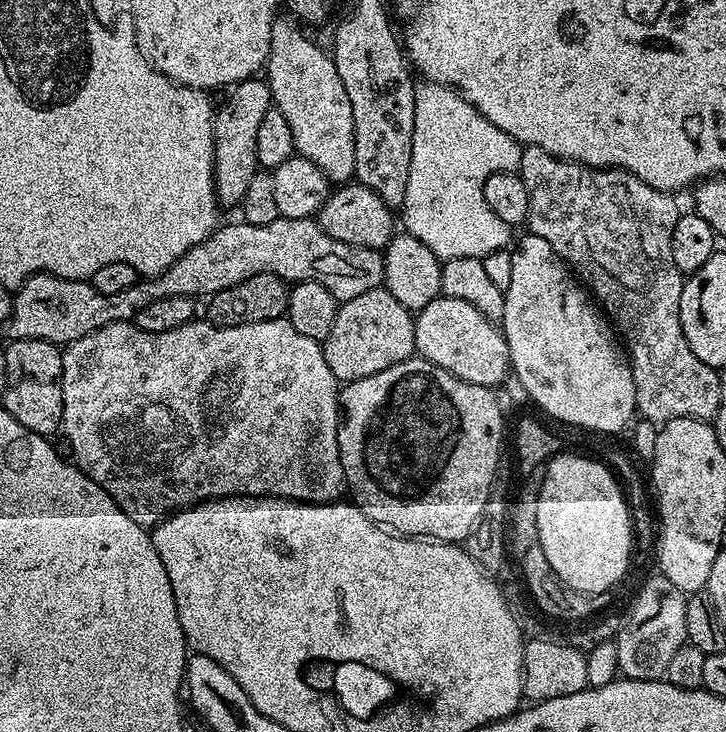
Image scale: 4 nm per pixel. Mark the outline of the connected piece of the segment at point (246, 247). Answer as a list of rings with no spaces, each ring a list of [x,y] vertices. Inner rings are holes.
[[[278,217],[274,222],[266,222],[266,226],[254,226],[237,222],[217,227],[198,246],[186,250],[174,266],[170,266],[162,274],[137,279],[130,290],[122,290],[119,294],[98,294],[91,282],[86,280],[67,280],[51,276],[48,272],[36,272],[15,289],[12,298],[12,317],[6,322],[9,337],[12,340],[45,340],[57,346],[67,346],[78,338],[86,338],[94,330],[119,320],[135,321],[138,310],[142,306],[150,306],[150,302],[158,302],[158,298],[171,296],[191,296],[193,298],[210,298],[216,292],[226,290],[230,286],[238,286],[238,282],[246,282],[246,278],[254,278],[258,274],[269,272],[285,282],[309,280],[318,282],[334,294],[338,302],[358,298],[358,294],[366,294],[366,290],[381,287],[384,282],[384,258],[377,249],[355,248],[346,242],[338,242],[338,238],[330,238],[319,223],[312,218]]]

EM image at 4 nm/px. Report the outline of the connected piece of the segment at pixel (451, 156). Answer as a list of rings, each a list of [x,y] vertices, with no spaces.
[[[420,82],[416,85],[416,93],[414,94],[414,134],[412,135],[412,157],[410,158],[410,182],[406,182],[406,202],[402,209],[402,228],[407,235],[418,238],[418,242],[422,242],[422,246],[430,246],[430,250],[442,262],[445,260],[453,260],[454,258],[474,258],[485,257],[489,252],[493,251],[494,243],[488,236],[468,236],[468,232],[464,228],[460,228],[464,224],[464,219],[468,216],[467,204],[472,208],[480,208],[484,203],[484,195],[482,194],[482,186],[486,182],[486,178],[490,178],[490,174],[498,174],[499,172],[516,172],[522,162],[522,154],[524,148],[514,138],[510,138],[510,134],[506,134],[506,130],[498,130],[498,126],[494,126],[494,122],[490,122],[480,113],[470,102],[466,102],[466,98],[460,95],[455,88],[446,84],[434,84],[431,82]]]

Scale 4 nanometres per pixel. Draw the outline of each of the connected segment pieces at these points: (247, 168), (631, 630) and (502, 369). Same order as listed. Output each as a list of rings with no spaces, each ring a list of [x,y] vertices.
[[[249,78],[240,81],[231,89],[232,97],[214,112],[212,129],[214,130],[214,178],[216,179],[216,199],[221,205],[239,205],[244,199],[246,189],[256,176],[256,143],[258,125],[266,110],[273,107],[272,92],[267,79]]]
[[[655,574],[636,592],[632,600],[632,609],[628,612],[628,621],[614,636],[618,650],[619,675],[625,680],[659,680],[666,677],[666,666],[670,658],[685,644],[686,602],[688,596],[670,578]]]
[[[441,294],[434,298],[434,302],[419,309],[414,319],[416,352],[434,366],[454,374],[460,380],[490,389],[495,389],[496,384],[502,383],[510,376],[508,343],[503,331],[481,312],[474,310],[470,302],[462,302],[462,298],[450,298]]]

